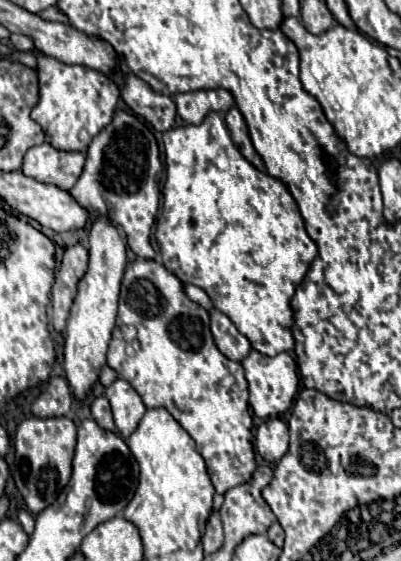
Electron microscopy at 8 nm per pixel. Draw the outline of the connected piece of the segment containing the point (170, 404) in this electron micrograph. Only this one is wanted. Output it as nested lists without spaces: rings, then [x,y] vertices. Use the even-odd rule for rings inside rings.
[[[135,258],[135,262],[127,266],[121,282],[119,316],[109,342],[107,364],[141,394],[147,408],[167,408],[169,414],[185,428],[185,432],[195,440],[199,454],[205,458],[209,476],[219,494],[225,494],[229,488],[251,480],[255,470],[255,450],[251,444],[249,394],[243,366],[219,352],[209,330],[207,310],[189,300],[183,280],[169,272],[159,260]],[[227,376],[237,378],[237,388],[223,386]]]

